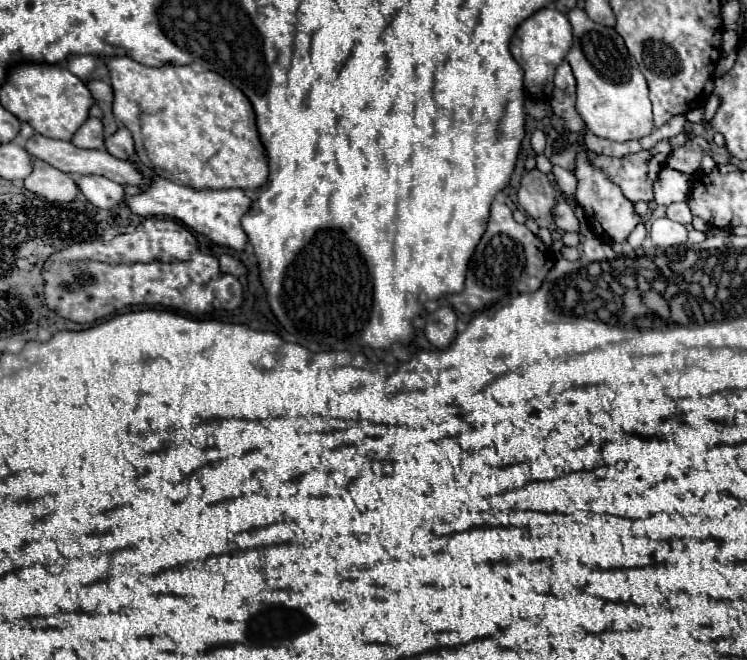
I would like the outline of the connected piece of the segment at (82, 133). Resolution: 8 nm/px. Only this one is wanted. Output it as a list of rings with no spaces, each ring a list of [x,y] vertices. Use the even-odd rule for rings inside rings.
[[[89,117],[87,123],[77,131],[73,137],[73,143],[81,149],[103,149],[105,147],[105,135],[103,135],[103,123],[95,117]]]

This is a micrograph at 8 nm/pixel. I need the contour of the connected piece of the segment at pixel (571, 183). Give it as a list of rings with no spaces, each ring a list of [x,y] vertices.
[[[557,165],[553,166],[552,172],[555,176],[555,181],[557,182],[560,191],[565,193],[565,195],[572,196],[575,200],[574,196],[577,187],[577,179],[575,175],[572,172]]]

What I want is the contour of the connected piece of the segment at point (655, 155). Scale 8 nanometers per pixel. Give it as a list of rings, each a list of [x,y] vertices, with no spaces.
[[[667,141],[657,143],[653,149],[639,151],[621,159],[597,155],[593,159],[593,165],[601,167],[613,183],[617,183],[623,191],[623,195],[629,201],[651,201],[653,199],[653,179],[657,177],[657,171],[665,165],[667,155],[671,151],[671,145]]]

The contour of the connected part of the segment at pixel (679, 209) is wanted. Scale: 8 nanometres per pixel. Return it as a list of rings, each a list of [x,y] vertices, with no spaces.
[[[681,201],[681,203],[671,203],[667,207],[667,217],[673,219],[673,221],[677,221],[677,223],[687,225],[687,223],[691,223],[693,215],[691,215],[691,209],[689,209],[687,201]]]

